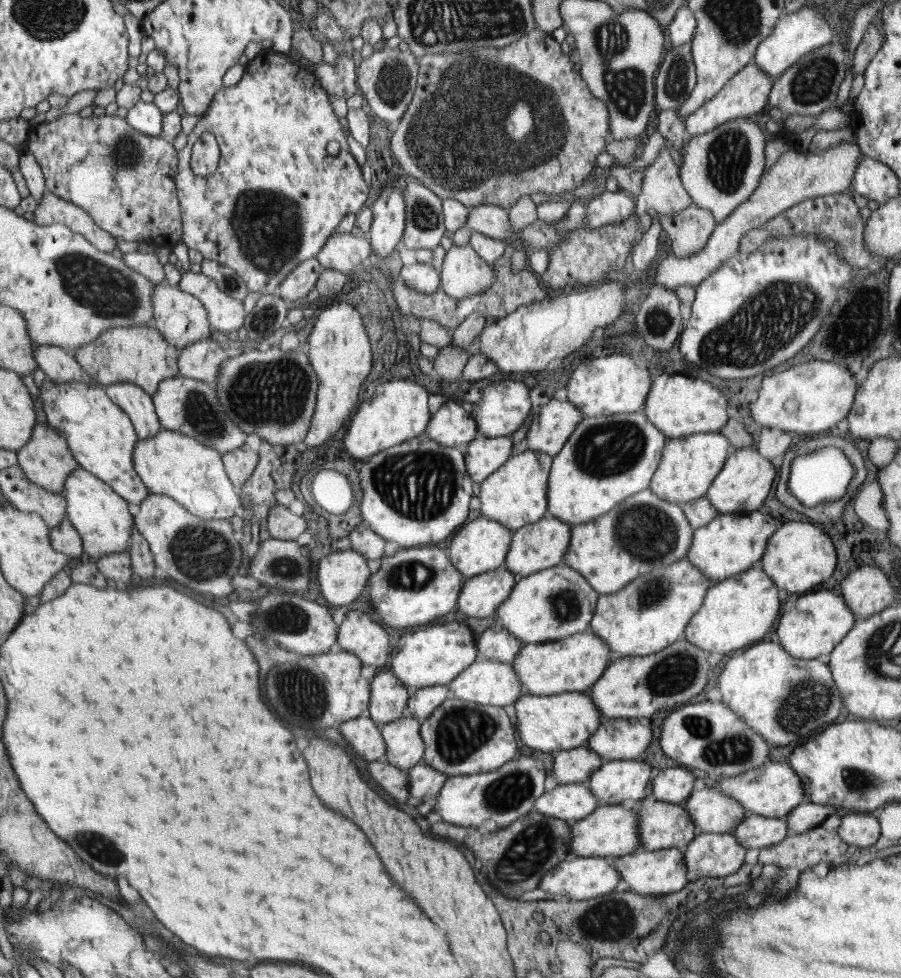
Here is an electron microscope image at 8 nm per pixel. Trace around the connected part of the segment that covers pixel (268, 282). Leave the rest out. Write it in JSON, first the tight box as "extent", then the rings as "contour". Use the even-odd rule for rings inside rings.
{"extent":[177,51,374,295],"contour":[[[261,51],[246,66],[240,82],[235,86],[222,88],[221,91],[218,91],[214,95],[213,103],[210,104],[209,112],[199,117],[200,121],[187,139],[187,145],[178,151],[178,160],[182,160],[182,164],[177,164],[177,196],[182,196],[180,201],[181,220],[185,223],[185,234],[182,235],[180,242],[186,244],[189,249],[197,250],[204,259],[214,260],[233,268],[243,278],[249,290],[266,295],[272,294],[298,264],[317,256],[321,248],[332,238],[333,233],[336,232],[336,226],[340,224],[344,216],[362,212],[362,209],[366,208],[366,204],[370,204],[370,192],[374,192],[374,188],[370,187],[370,180],[366,180],[366,172],[362,172],[362,164],[358,164],[358,156],[354,156],[354,152],[350,151],[350,136],[346,136],[346,128],[342,127],[342,120],[338,118],[338,108],[334,108],[334,100],[330,100],[330,92],[326,92],[325,86],[322,85],[318,76],[311,72],[310,68],[290,64],[282,52]],[[205,132],[210,132],[215,136],[221,150],[221,157],[216,172],[202,177],[192,172],[190,163],[192,144]],[[330,140],[340,143],[340,151],[335,156],[326,151]]]}

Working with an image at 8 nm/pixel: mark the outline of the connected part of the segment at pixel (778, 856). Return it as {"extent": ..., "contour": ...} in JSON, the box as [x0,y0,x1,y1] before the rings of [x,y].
{"extent":[759,826,848,872],"contour":[[[822,826],[814,827],[809,831],[790,835],[782,839],[781,843],[775,844],[772,847],[764,847],[759,853],[759,861],[762,864],[775,864],[782,868],[796,867],[802,872],[806,872],[812,866],[820,864],[820,862],[832,862],[834,858],[842,856],[846,852],[848,844],[844,842],[837,829],[829,831]]]}

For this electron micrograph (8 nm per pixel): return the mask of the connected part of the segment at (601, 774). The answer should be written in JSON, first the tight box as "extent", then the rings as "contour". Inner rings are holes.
{"extent":[587,760,652,805],"contour":[[[636,760],[604,762],[587,784],[603,805],[620,804],[624,800],[632,804],[652,792],[652,768]]]}

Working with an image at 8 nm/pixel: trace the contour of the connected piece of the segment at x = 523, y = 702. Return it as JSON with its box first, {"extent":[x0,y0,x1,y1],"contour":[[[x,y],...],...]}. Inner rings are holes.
{"extent":[514,691,603,754],"contour":[[[588,691],[563,692],[550,696],[522,694],[521,698],[514,703],[514,710],[522,742],[528,748],[550,752],[550,754],[586,745],[596,734],[597,728],[601,726],[600,720],[603,718]]]}

